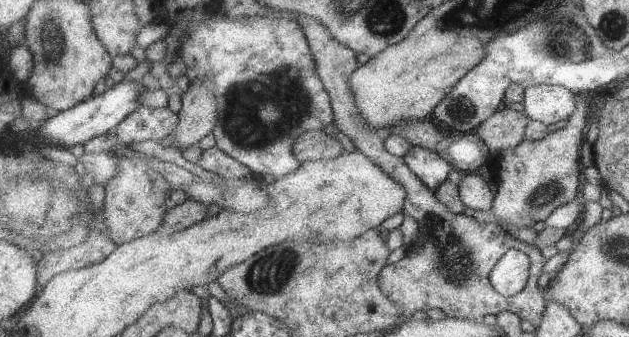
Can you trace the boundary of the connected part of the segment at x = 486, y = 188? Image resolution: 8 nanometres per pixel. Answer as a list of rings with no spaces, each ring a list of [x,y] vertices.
[[[478,172],[467,173],[461,182],[460,192],[461,199],[468,208],[491,215],[497,196],[495,186],[489,179],[484,179]]]

